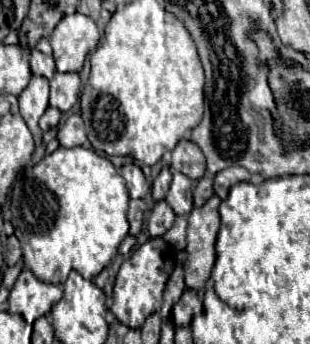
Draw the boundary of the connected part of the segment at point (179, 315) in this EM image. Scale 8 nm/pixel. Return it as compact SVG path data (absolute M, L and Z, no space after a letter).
M186 290L186 292L184 292L184 296L174 304L174 308L172 308L172 322L174 322L174 326L176 326L176 328L190 326L192 316L194 316L190 302L198 302L198 294L196 294L196 292Z

